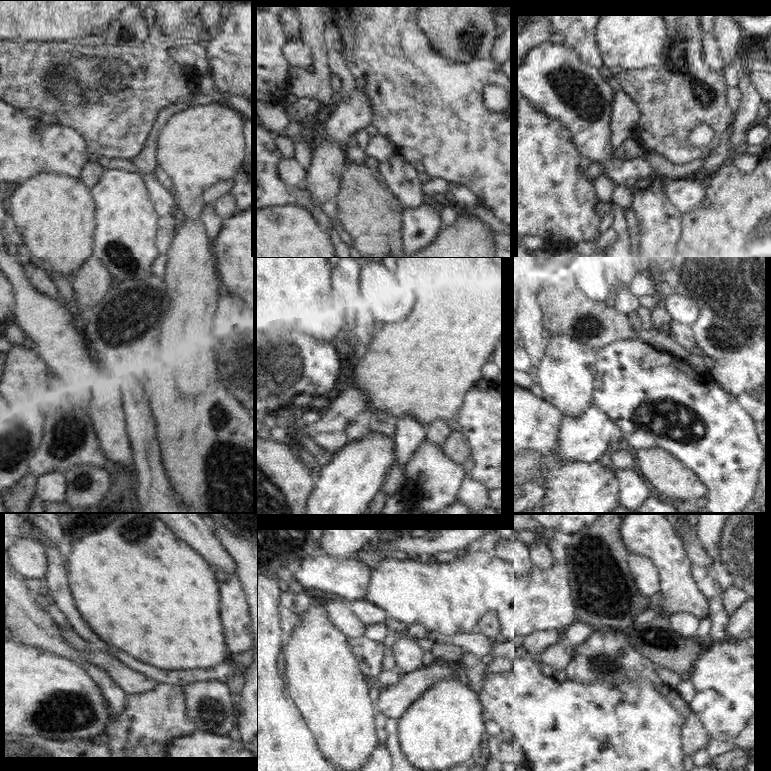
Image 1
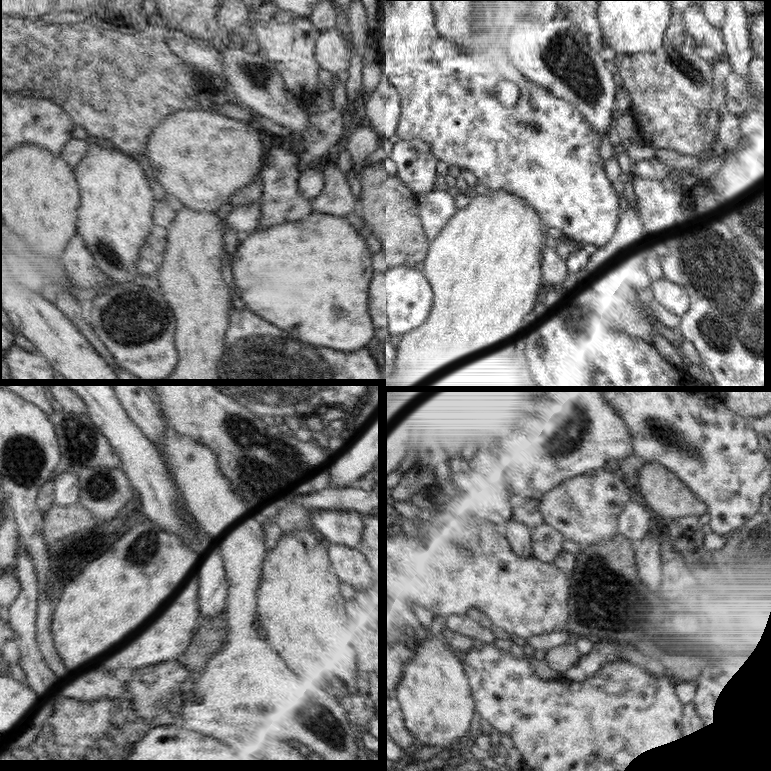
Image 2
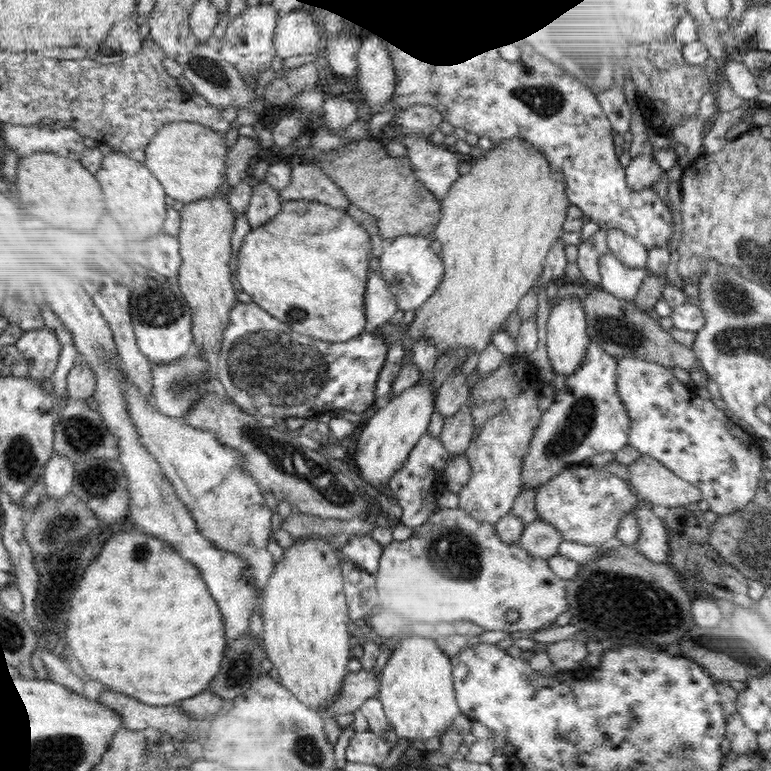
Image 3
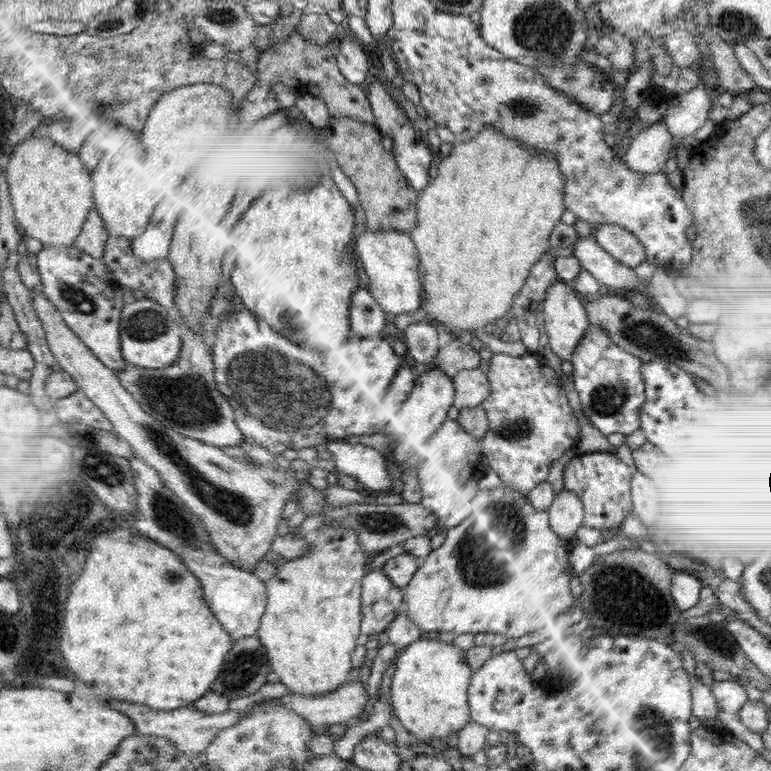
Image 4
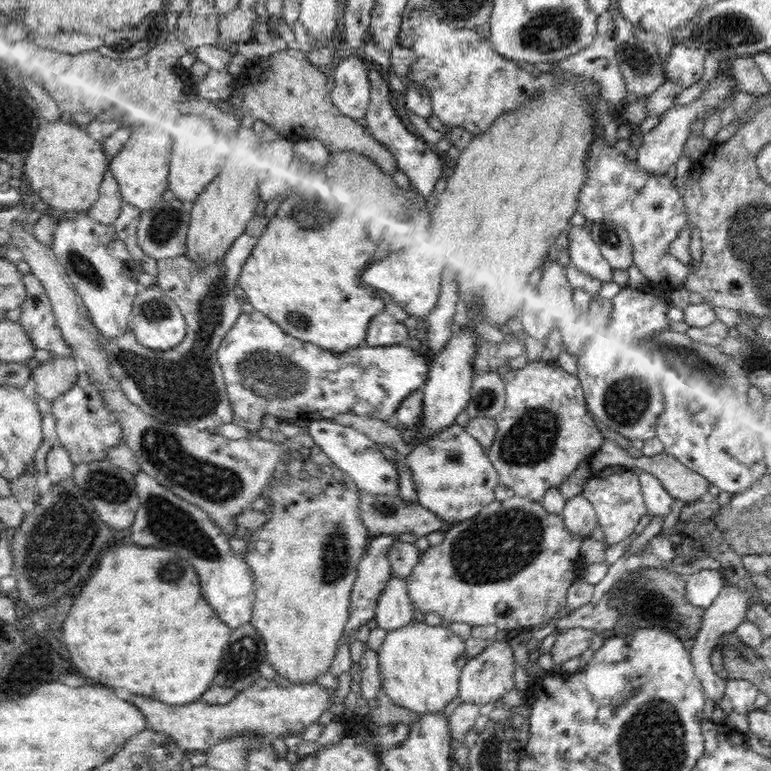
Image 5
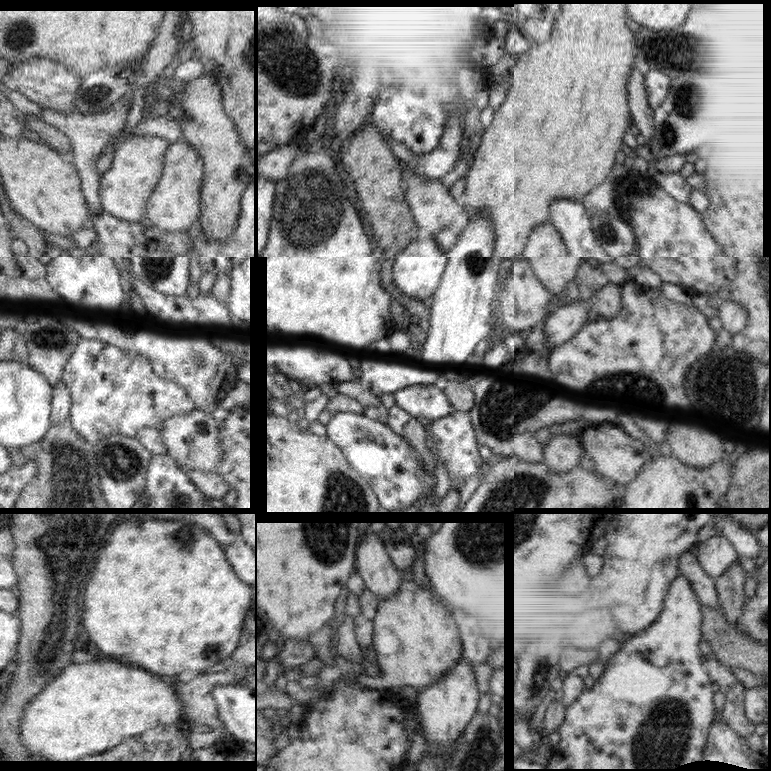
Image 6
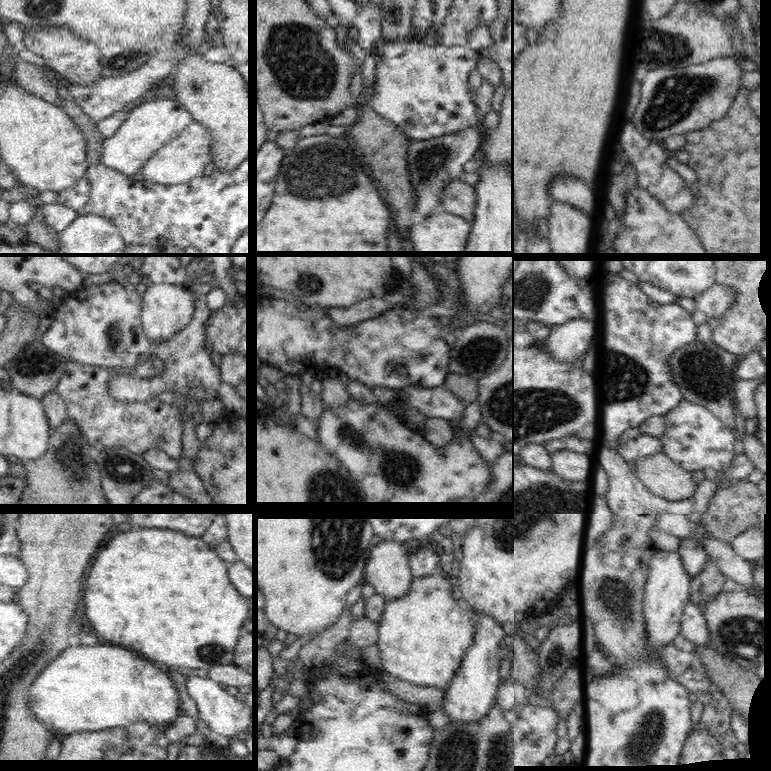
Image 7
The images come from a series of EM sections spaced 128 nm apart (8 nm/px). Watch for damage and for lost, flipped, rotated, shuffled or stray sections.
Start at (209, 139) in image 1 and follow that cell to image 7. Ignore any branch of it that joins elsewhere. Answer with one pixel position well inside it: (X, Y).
(181, 162)

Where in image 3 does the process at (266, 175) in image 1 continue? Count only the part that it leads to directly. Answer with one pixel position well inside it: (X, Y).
(266, 202)

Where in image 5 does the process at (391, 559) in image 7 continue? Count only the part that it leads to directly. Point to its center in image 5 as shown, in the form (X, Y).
(394, 611)

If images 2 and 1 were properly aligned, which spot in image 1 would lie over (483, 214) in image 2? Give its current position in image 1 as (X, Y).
(466, 221)

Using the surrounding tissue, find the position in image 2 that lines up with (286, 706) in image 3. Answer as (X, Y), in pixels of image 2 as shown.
(277, 673)

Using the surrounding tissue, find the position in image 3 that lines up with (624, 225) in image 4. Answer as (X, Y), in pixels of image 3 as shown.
(627, 225)

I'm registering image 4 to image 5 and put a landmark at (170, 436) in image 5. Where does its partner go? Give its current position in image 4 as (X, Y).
(175, 441)

